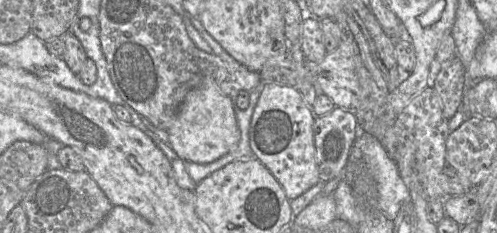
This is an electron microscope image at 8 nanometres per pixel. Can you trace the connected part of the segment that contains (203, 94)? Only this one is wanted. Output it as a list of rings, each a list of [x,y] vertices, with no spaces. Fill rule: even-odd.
[[[204,77],[179,107],[176,118],[167,130],[169,145],[184,161],[209,164],[230,152],[240,140],[240,130],[229,96],[224,95],[212,77]]]

